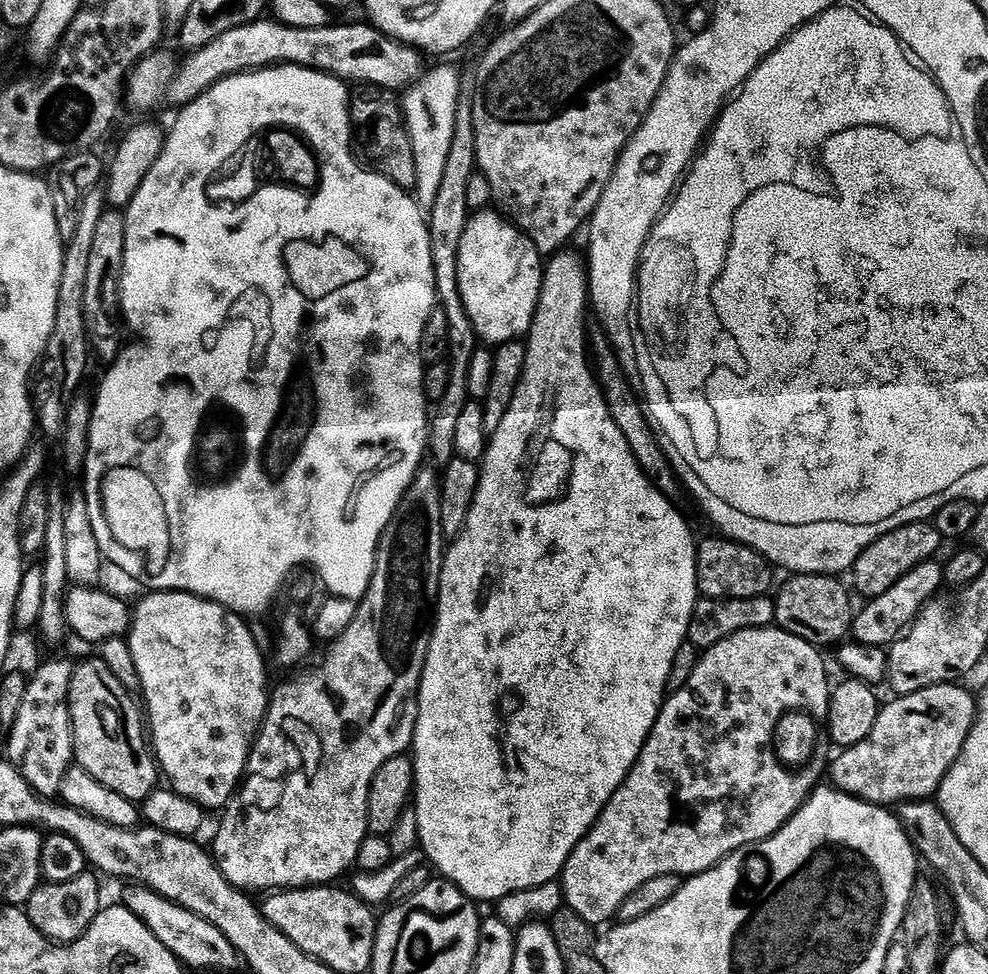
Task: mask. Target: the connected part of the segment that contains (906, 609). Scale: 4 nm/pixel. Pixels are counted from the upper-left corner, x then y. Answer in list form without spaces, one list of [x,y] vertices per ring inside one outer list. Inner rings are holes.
[[[935,559],[920,564],[910,574],[906,574],[886,594],[878,594],[867,601],[864,609],[855,613],[852,621],[851,635],[857,644],[869,644],[883,648],[891,646],[901,639],[915,622],[920,611],[927,606],[928,601],[935,597],[944,584],[943,567]]]

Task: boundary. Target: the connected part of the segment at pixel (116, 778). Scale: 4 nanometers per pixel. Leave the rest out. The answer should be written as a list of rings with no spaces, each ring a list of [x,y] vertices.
[[[101,658],[84,660],[72,670],[68,705],[72,707],[75,763],[122,798],[143,802],[158,788],[162,769],[150,743],[150,728],[141,701],[119,681]]]

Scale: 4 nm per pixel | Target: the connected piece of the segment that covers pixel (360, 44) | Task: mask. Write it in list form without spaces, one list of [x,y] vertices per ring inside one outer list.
[[[259,18],[250,24],[228,30],[216,41],[189,51],[180,68],[176,60],[165,50],[157,50],[141,60],[126,77],[126,104],[136,112],[148,112],[164,99],[175,106],[194,102],[219,80],[237,76],[239,72],[254,72],[257,68],[270,68],[274,64],[297,64],[303,68],[315,68],[328,76],[351,82],[356,86],[407,90],[424,75],[425,57],[420,49],[411,48],[400,40],[381,32],[371,23],[339,24],[333,22],[318,26],[318,30],[298,30],[298,26],[286,26],[271,18]]]

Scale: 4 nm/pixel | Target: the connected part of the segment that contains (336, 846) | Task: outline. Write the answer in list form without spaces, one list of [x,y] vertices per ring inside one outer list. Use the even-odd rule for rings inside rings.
[[[421,467],[412,479],[412,485],[406,490],[404,500],[398,506],[394,518],[388,523],[384,537],[380,539],[380,549],[376,551],[376,565],[370,586],[363,600],[359,601],[356,619],[346,626],[346,630],[331,641],[332,649],[328,652],[328,661],[321,668],[300,676],[297,680],[288,680],[280,689],[270,696],[268,713],[264,725],[258,729],[256,743],[248,756],[248,771],[236,793],[223,809],[224,821],[216,832],[216,841],[210,844],[210,851],[216,865],[222,870],[224,877],[231,884],[249,894],[271,894],[277,890],[289,888],[310,888],[328,886],[349,867],[355,865],[358,850],[362,842],[370,834],[368,830],[368,803],[370,802],[370,786],[374,782],[374,774],[382,770],[382,766],[390,758],[405,755],[412,747],[412,736],[416,733],[416,719],[420,713],[420,683],[426,666],[426,654],[430,650],[432,630],[436,623],[436,606],[440,602],[440,579],[446,551],[446,537],[442,526],[443,490],[441,473],[435,467]]]

